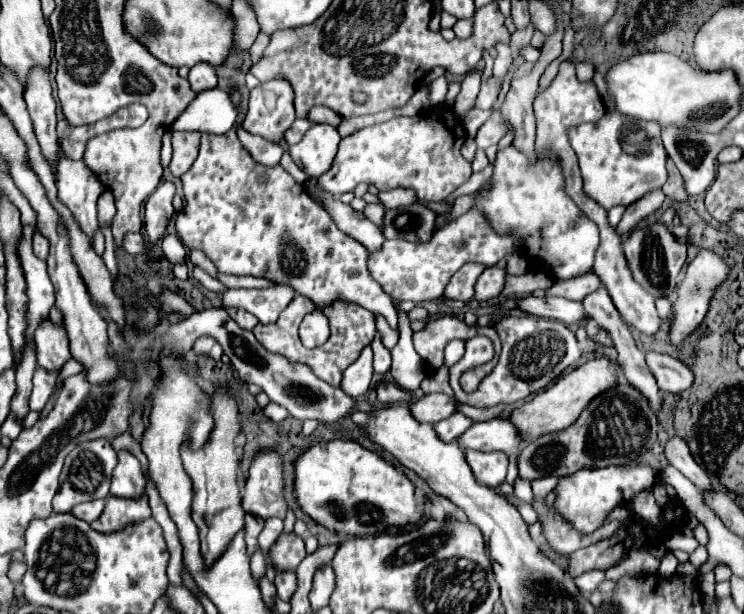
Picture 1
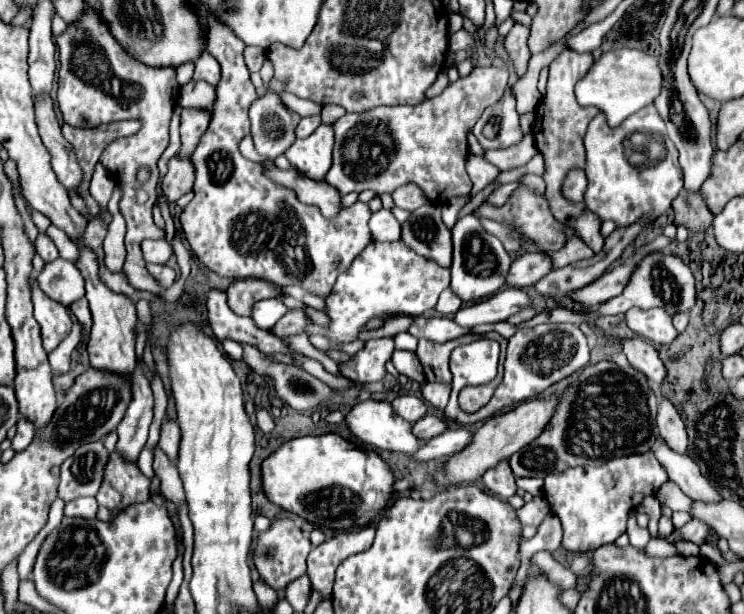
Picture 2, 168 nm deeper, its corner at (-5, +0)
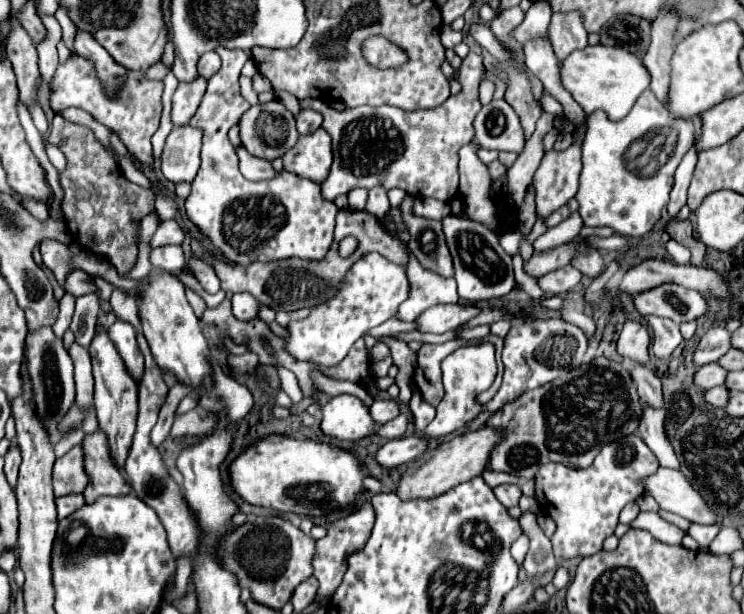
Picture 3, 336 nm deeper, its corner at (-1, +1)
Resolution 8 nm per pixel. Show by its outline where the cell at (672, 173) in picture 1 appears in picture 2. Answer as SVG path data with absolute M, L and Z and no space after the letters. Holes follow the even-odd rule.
M681 190L679 196L673 200L673 212L675 212L675 226L683 224L689 230L707 230L711 224L713 214L705 206L705 198L701 196L701 190L689 192Z

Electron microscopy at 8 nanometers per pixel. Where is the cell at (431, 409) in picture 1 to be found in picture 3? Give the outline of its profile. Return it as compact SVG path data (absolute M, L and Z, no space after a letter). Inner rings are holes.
M375 399L373 405L369 407L369 413L375 423L383 425L399 415L399 403L393 399Z

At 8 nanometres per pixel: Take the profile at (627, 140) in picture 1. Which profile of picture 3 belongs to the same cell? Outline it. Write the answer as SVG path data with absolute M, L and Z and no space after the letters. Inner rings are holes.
M645 89L629 115L619 121L611 121L605 111L593 111L587 119L583 167L575 195L583 223L589 227L607 225L625 237L643 237L653 231L669 203L675 169L693 145L693 121L669 115L651 89Z

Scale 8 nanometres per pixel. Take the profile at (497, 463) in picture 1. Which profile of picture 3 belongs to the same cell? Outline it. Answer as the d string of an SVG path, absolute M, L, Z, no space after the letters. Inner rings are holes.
M499 485L493 489L495 491L495 497L501 501L503 507L513 507L519 503L519 497L521 497L521 489L517 485Z

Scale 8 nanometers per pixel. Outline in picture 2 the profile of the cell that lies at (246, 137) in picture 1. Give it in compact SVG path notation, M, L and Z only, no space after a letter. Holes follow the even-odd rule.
M245 136L243 140L241 140L241 144L239 144L239 150L241 150L241 154L247 158L247 160L253 160L253 162L267 162L263 156L259 156L257 154L257 150L255 150L255 146L253 146L253 138L251 136Z

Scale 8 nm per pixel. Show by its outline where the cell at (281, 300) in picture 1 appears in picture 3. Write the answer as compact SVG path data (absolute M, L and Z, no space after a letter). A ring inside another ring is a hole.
M235 293L233 299L233 315L241 321L247 321L247 319L253 319L257 317L257 309L259 309L259 301L253 299L253 295L247 295L247 293Z

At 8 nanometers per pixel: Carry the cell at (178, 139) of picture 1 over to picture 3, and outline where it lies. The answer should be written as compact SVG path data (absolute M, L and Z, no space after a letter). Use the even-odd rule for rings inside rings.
M197 77L189 83L179 83L175 95L173 95L173 111L171 121L173 125L187 125L189 119L195 115L203 95L207 89L207 79Z

